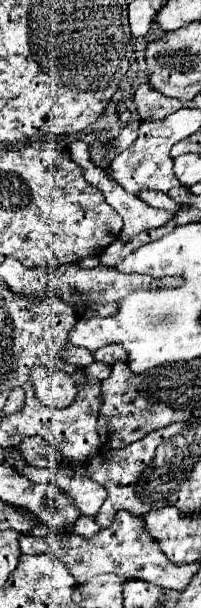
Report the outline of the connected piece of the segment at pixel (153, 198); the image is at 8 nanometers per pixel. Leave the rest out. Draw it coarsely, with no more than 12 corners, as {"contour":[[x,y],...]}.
{"contour":[[140,191],[138,195],[152,207],[176,211],[180,205],[160,191]]}

